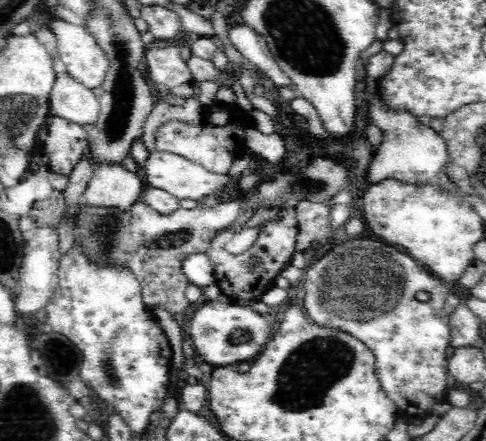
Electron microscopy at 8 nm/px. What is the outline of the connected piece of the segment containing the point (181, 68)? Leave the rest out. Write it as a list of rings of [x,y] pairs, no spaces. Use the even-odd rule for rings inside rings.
[[[178,44],[147,49],[144,60],[150,80],[156,85],[165,84],[172,88],[188,83],[192,78],[188,69],[189,61],[180,55]]]

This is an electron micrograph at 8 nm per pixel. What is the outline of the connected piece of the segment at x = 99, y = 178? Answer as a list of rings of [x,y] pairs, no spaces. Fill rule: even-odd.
[[[100,164],[100,168],[95,168],[94,178],[88,182],[84,200],[90,207],[100,207],[102,209],[118,209],[118,211],[128,211],[143,196],[144,181],[138,177],[136,172],[128,171],[121,164]]]

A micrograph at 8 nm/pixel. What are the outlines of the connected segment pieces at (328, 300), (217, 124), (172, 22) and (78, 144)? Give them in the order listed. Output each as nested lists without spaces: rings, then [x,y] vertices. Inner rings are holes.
[[[369,238],[350,239],[334,248],[328,250],[326,256],[323,256],[315,264],[313,264],[306,272],[306,280],[304,281],[304,302],[303,308],[306,308],[308,319],[316,324],[326,327],[334,327],[340,329],[362,341],[366,344],[370,351],[376,355],[376,375],[382,383],[382,388],[390,399],[394,400],[395,407],[397,408],[397,419],[404,417],[407,420],[413,417],[427,417],[430,416],[432,408],[437,404],[445,402],[447,388],[446,378],[448,378],[448,358],[446,358],[446,350],[451,341],[451,328],[449,323],[449,315],[443,309],[446,297],[450,294],[452,287],[451,282],[446,282],[434,274],[432,274],[425,266],[422,266],[414,257],[399,252],[393,245],[386,242],[376,242]],[[418,292],[426,292],[430,294],[430,299],[427,302],[421,302],[416,299]]]
[[[213,100],[208,106],[204,106],[203,115],[203,120],[198,124],[176,119],[163,123],[155,133],[155,148],[183,156],[212,172],[226,174],[236,160],[236,154],[247,148],[242,130],[256,127],[256,122],[248,111],[242,110],[235,102],[228,104]]]
[[[142,5],[141,17],[148,23],[150,34],[154,34],[155,40],[170,40],[183,30],[180,16],[164,6]]]
[[[51,115],[43,132],[38,149],[48,156],[48,166],[56,174],[68,176],[74,170],[74,164],[80,162],[82,154],[90,151],[88,136],[81,124]]]

